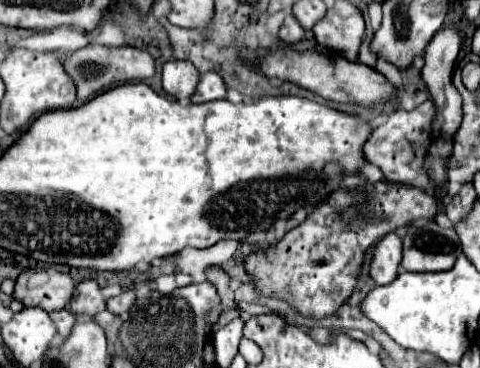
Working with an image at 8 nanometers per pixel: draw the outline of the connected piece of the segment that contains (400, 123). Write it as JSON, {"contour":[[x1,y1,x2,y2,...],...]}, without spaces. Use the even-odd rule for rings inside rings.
{"contour":[[426,100,424,104,416,106,412,112,406,112,406,110,392,112,382,126,372,130,370,138,362,146,362,154,366,162,378,166,384,178,390,182,400,182,400,184,410,184,422,190,432,190,434,186,430,184,424,172,424,158,430,144,430,120,434,118,434,114,436,110,432,100]]}

